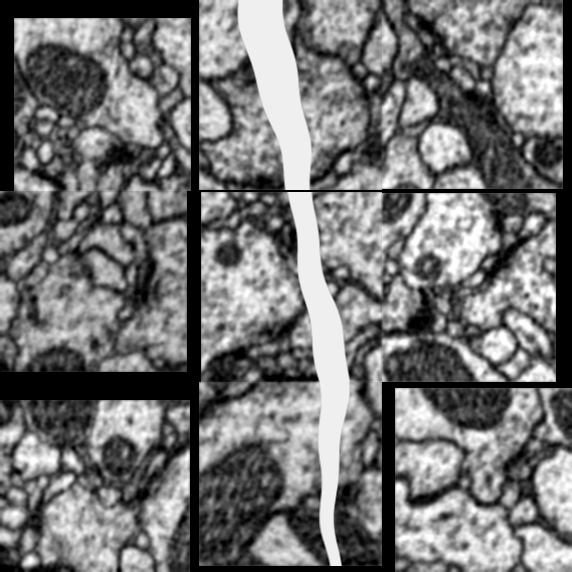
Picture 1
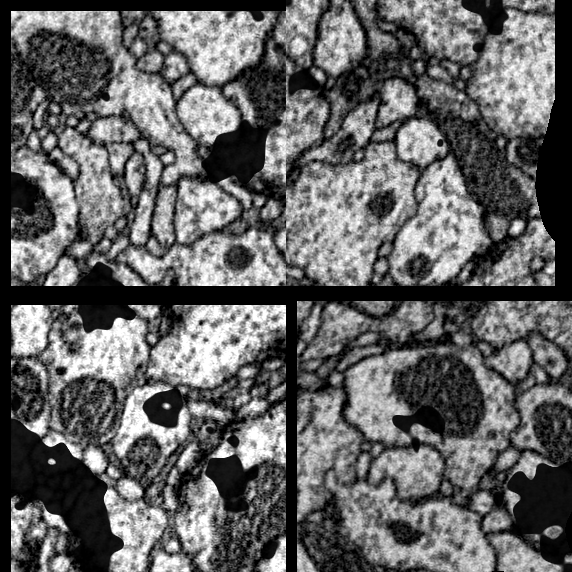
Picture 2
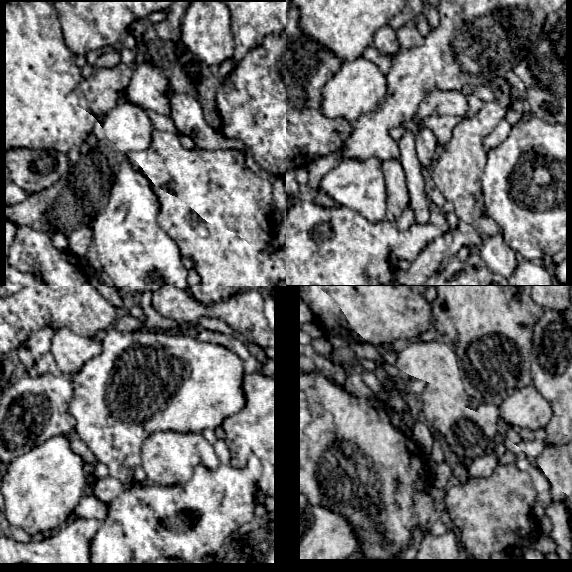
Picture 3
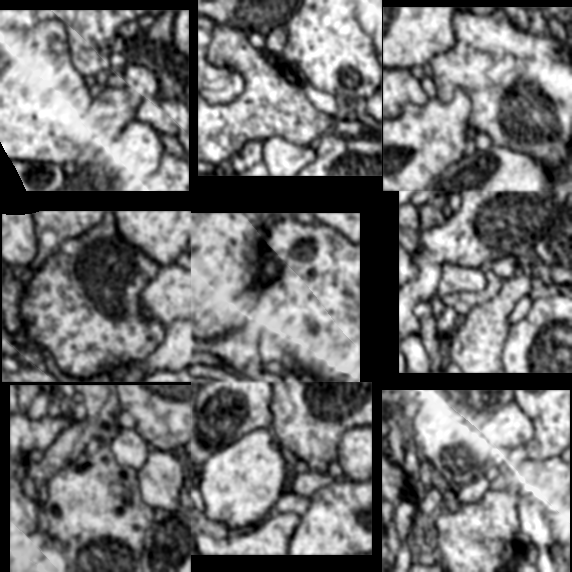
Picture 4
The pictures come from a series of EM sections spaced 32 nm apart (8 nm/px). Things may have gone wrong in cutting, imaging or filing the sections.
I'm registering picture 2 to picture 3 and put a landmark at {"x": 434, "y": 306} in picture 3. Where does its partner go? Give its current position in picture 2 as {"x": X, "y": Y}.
{"x": 146, "y": 351}

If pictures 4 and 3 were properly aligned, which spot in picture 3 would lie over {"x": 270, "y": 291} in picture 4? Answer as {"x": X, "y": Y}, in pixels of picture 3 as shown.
{"x": 283, "y": 256}

